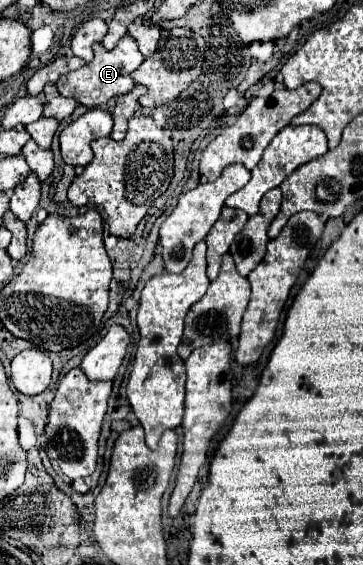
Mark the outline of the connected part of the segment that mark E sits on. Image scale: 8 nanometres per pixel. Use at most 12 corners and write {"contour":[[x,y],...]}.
{"contour":[[124,35],[112,51],[60,77],[56,89],[100,107],[136,87],[138,43]]}

